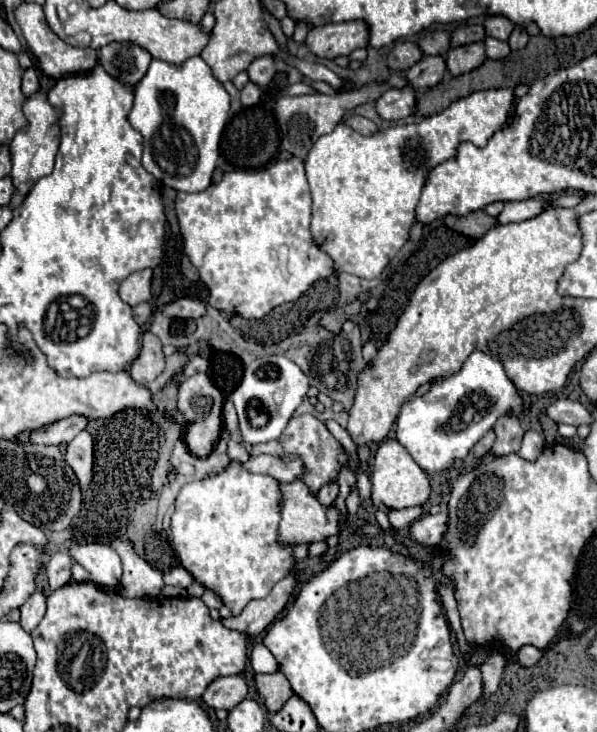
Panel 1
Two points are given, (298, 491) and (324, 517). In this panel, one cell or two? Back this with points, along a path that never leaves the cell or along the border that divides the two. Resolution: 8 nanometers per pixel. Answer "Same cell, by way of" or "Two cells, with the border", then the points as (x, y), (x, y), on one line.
Same cell, by way of (307, 500), (318, 511)

